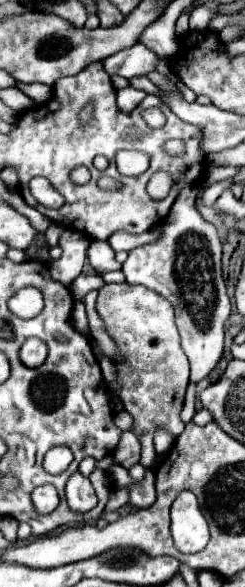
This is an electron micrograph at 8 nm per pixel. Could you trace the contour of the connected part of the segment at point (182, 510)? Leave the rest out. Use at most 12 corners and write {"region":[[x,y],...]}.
{"region":[[192,492],[172,504],[172,536],[184,554],[200,552],[208,522]]}

